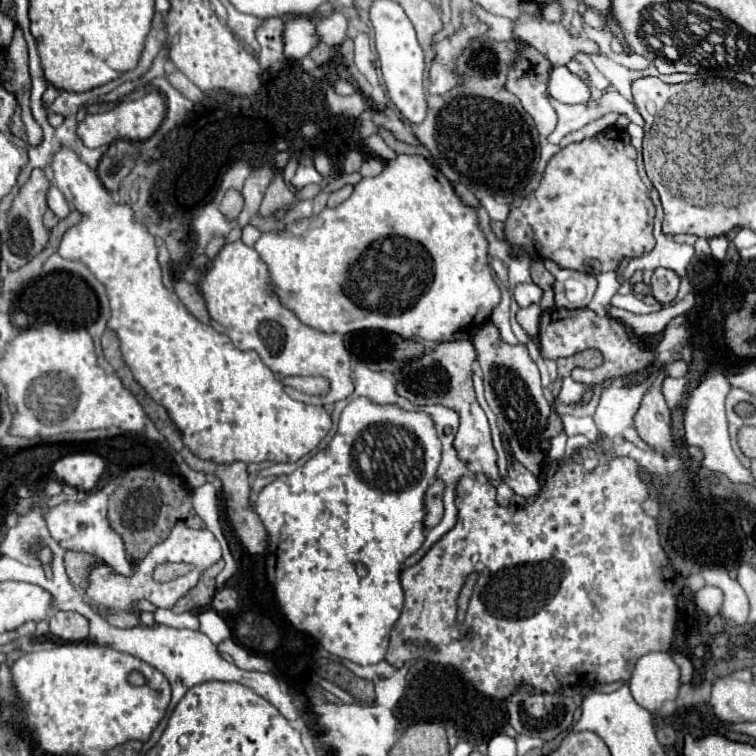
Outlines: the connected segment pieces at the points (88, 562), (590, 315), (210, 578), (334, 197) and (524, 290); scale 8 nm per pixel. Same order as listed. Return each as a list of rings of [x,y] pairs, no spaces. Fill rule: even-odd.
[[[68,550],[64,556],[64,564],[66,564],[66,574],[72,578],[76,588],[88,588],[90,580],[90,570],[98,564],[102,564],[102,560],[98,560],[96,556],[84,554],[84,552],[74,552]]]
[[[550,308],[542,312],[540,318],[540,354],[548,360],[558,360],[564,356],[572,356],[576,352],[596,348],[602,352],[604,362],[602,366],[594,370],[582,370],[574,368],[572,378],[588,388],[598,388],[606,380],[614,378],[626,378],[628,374],[642,372],[650,364],[656,362],[656,350],[648,350],[638,342],[638,336],[624,326],[622,322],[610,318],[610,316],[598,316],[590,308],[578,308],[578,310],[566,310],[566,308]]]
[[[216,562],[208,570],[204,570],[202,576],[200,576],[200,582],[186,596],[182,596],[176,602],[172,612],[188,612],[188,610],[194,610],[194,608],[210,606],[212,596],[216,594],[216,576],[218,576],[220,570],[222,570],[222,562]]]
[[[344,186],[342,190],[332,192],[332,194],[330,194],[330,198],[328,198],[328,208],[334,208],[334,206],[342,204],[342,202],[350,196],[350,192],[352,192],[352,186]]]
[[[530,282],[530,284],[518,284],[514,288],[514,298],[516,298],[516,302],[522,308],[530,306],[530,304],[538,304],[542,300],[542,296],[544,296],[544,290],[538,284],[534,284],[534,282]]]

